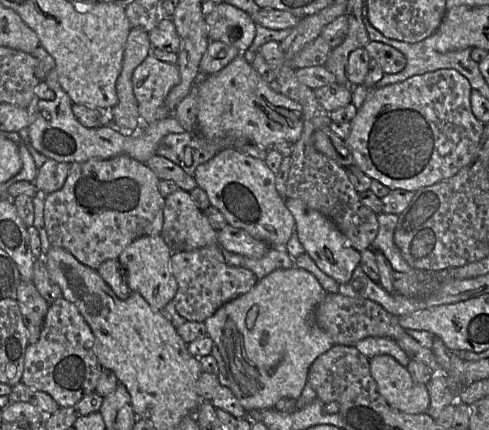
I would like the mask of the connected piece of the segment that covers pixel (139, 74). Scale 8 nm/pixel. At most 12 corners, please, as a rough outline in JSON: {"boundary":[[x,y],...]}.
{"boundary":[[152,52],[134,70],[143,123],[170,115],[165,99],[180,81],[177,64]]}

